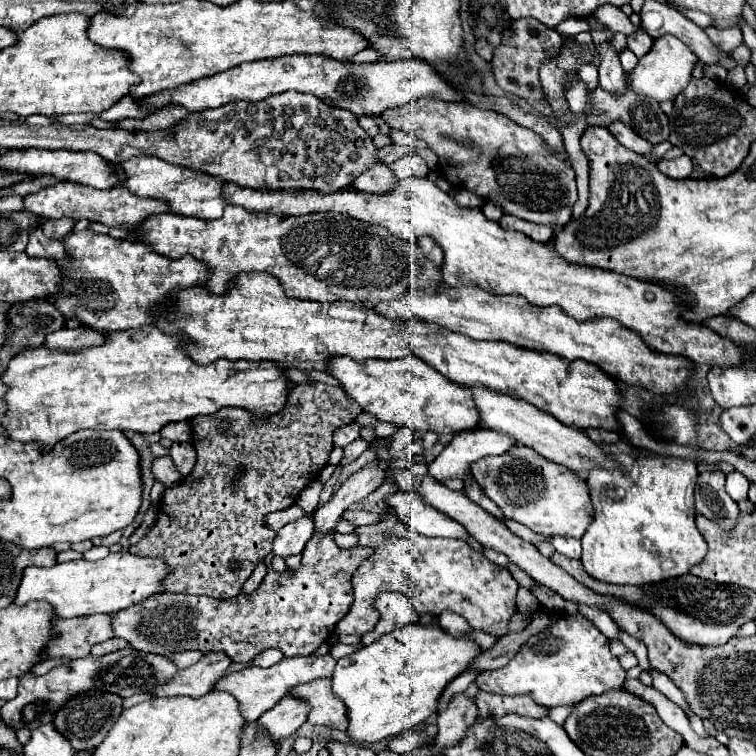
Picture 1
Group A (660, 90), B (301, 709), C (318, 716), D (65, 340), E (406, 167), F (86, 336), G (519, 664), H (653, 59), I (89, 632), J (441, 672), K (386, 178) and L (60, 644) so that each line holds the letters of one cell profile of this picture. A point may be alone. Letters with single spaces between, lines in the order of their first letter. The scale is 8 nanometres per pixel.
A H
B
C
D F
E
G
I L
J
K

